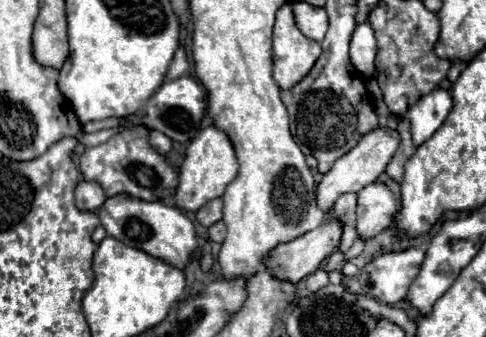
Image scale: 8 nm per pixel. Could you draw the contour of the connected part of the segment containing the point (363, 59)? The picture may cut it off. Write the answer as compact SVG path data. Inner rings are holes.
M369 22L355 26L349 46L351 46L351 62L355 64L357 72L361 72L363 76L375 76L373 58L377 52L377 42L373 38L373 28L369 26Z

